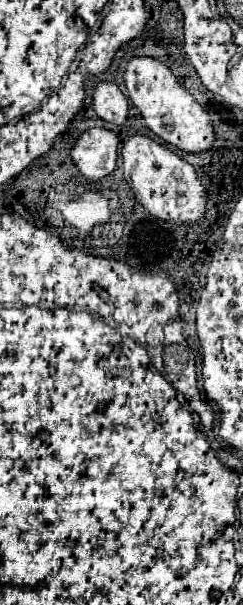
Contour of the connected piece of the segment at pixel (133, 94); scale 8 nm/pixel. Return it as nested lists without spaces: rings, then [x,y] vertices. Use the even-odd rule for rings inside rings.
[[[132,57],[124,71],[128,97],[144,117],[146,125],[166,143],[184,151],[204,151],[214,143],[214,129],[208,113],[194,101],[194,97],[178,83],[172,71],[154,57]]]

